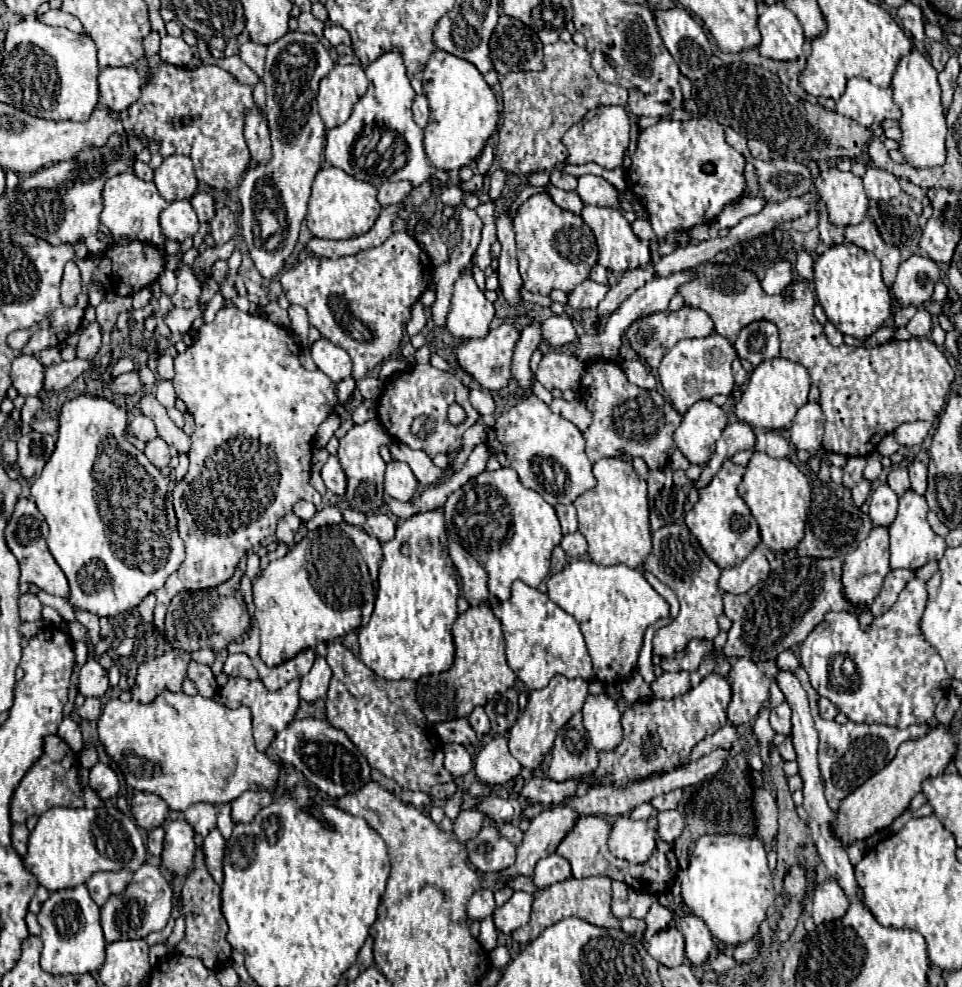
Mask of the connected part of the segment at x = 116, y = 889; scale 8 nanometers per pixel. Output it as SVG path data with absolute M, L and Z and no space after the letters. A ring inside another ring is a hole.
M120 870L120 872L96 872L88 882L86 888L90 892L90 898L102 906L110 894L120 894L124 892L124 888L130 882L130 874L128 870Z

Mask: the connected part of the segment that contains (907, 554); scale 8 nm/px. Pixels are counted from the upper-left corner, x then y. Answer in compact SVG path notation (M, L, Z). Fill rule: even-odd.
M908 490L900 498L900 508L894 524L890 526L890 568L906 568L906 570L918 570L926 562L934 558L942 558L946 550L944 538L932 532L926 514L928 514L928 504L922 496L914 494L914 490Z

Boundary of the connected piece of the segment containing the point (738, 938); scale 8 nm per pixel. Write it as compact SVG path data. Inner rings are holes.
M722 834L698 838L690 856L690 866L682 870L678 878L682 882L682 900L688 910L702 918L712 936L726 946L750 940L776 898L766 850L758 836Z

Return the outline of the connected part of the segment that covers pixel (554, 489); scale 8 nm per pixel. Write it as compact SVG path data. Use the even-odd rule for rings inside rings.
M534 394L520 400L514 408L500 414L496 418L496 426L488 432L488 446L494 450L494 458L500 454L506 454L506 458L498 458L502 466L510 466L518 472L522 484L526 488L536 490L548 504L572 504L580 494L596 486L596 478L592 474L592 462L588 460L584 452L584 436L582 432L568 420L564 420L560 414L554 414L542 400L538 400Z

